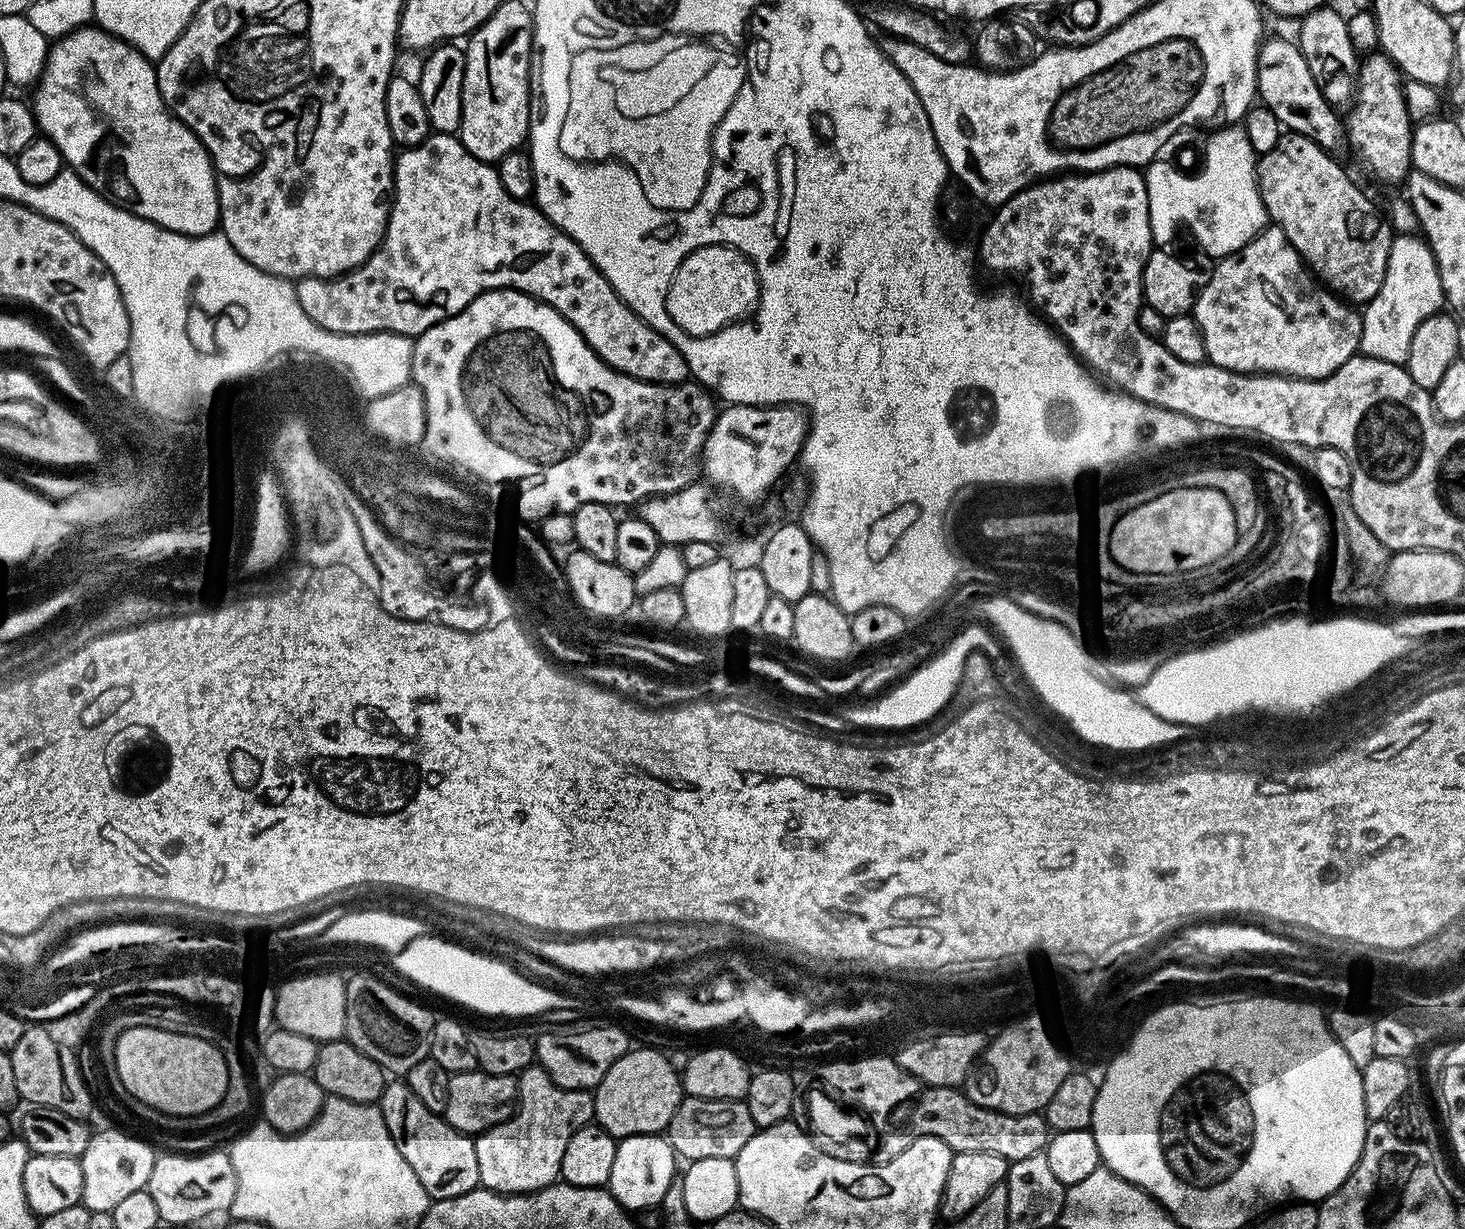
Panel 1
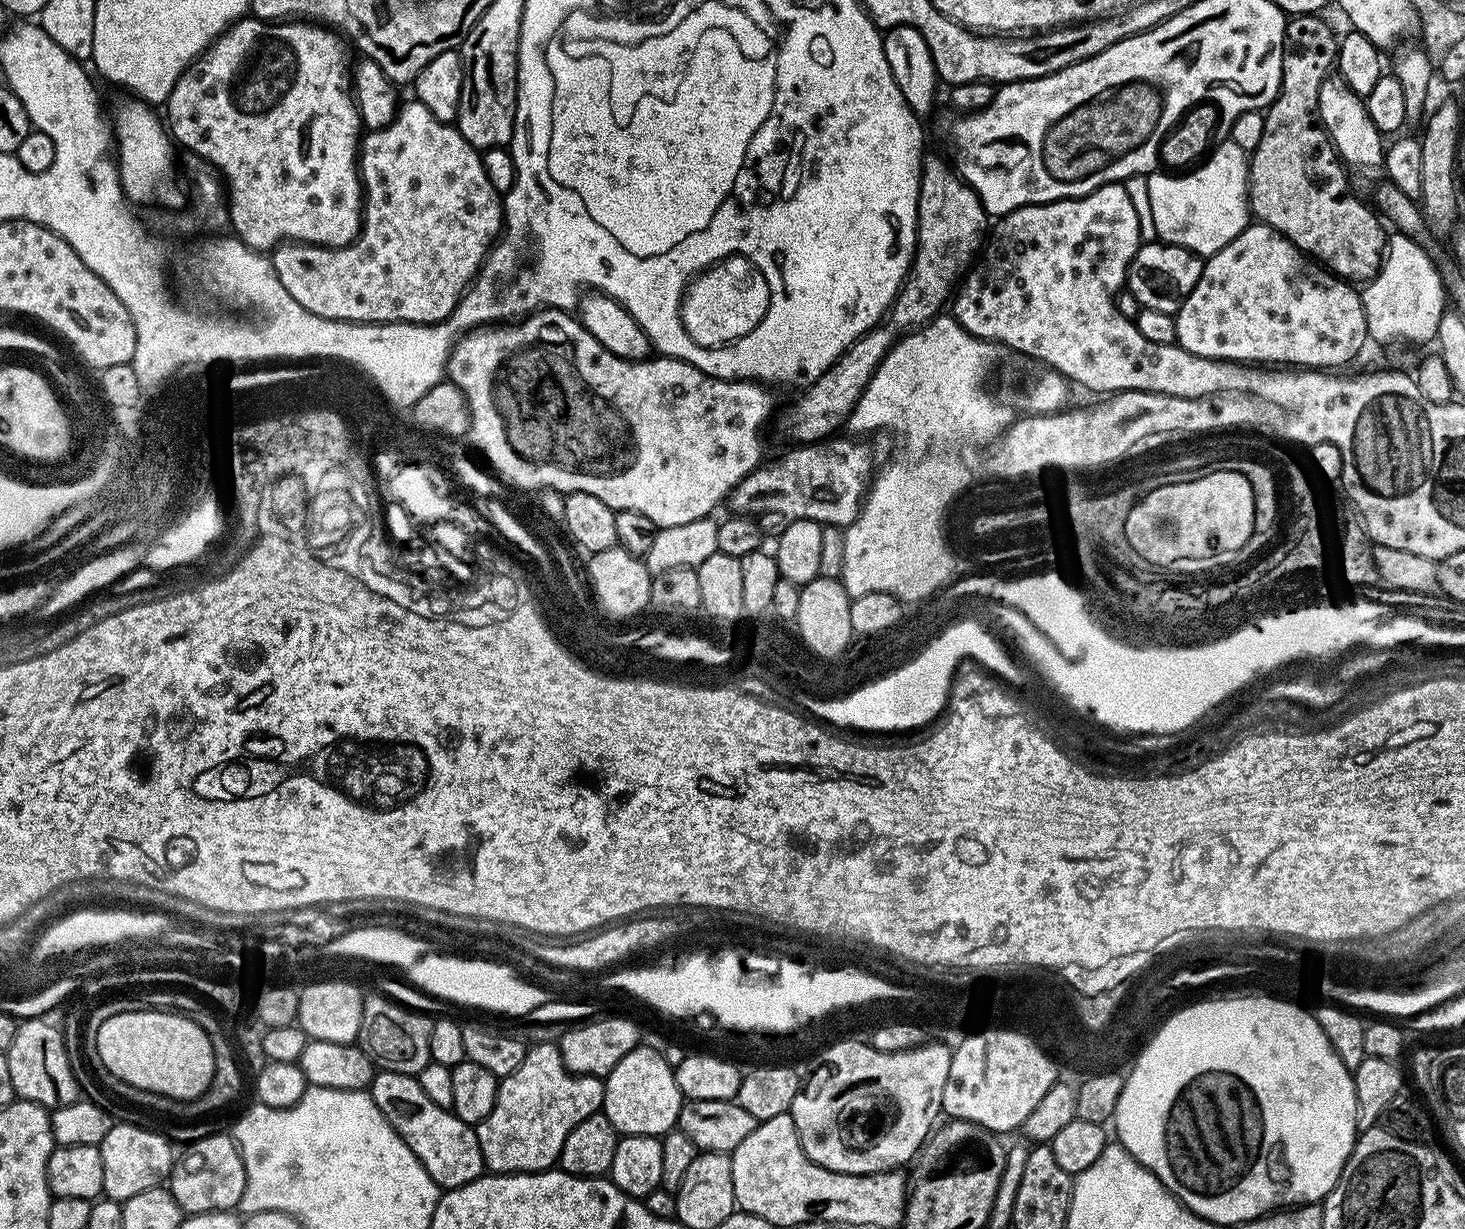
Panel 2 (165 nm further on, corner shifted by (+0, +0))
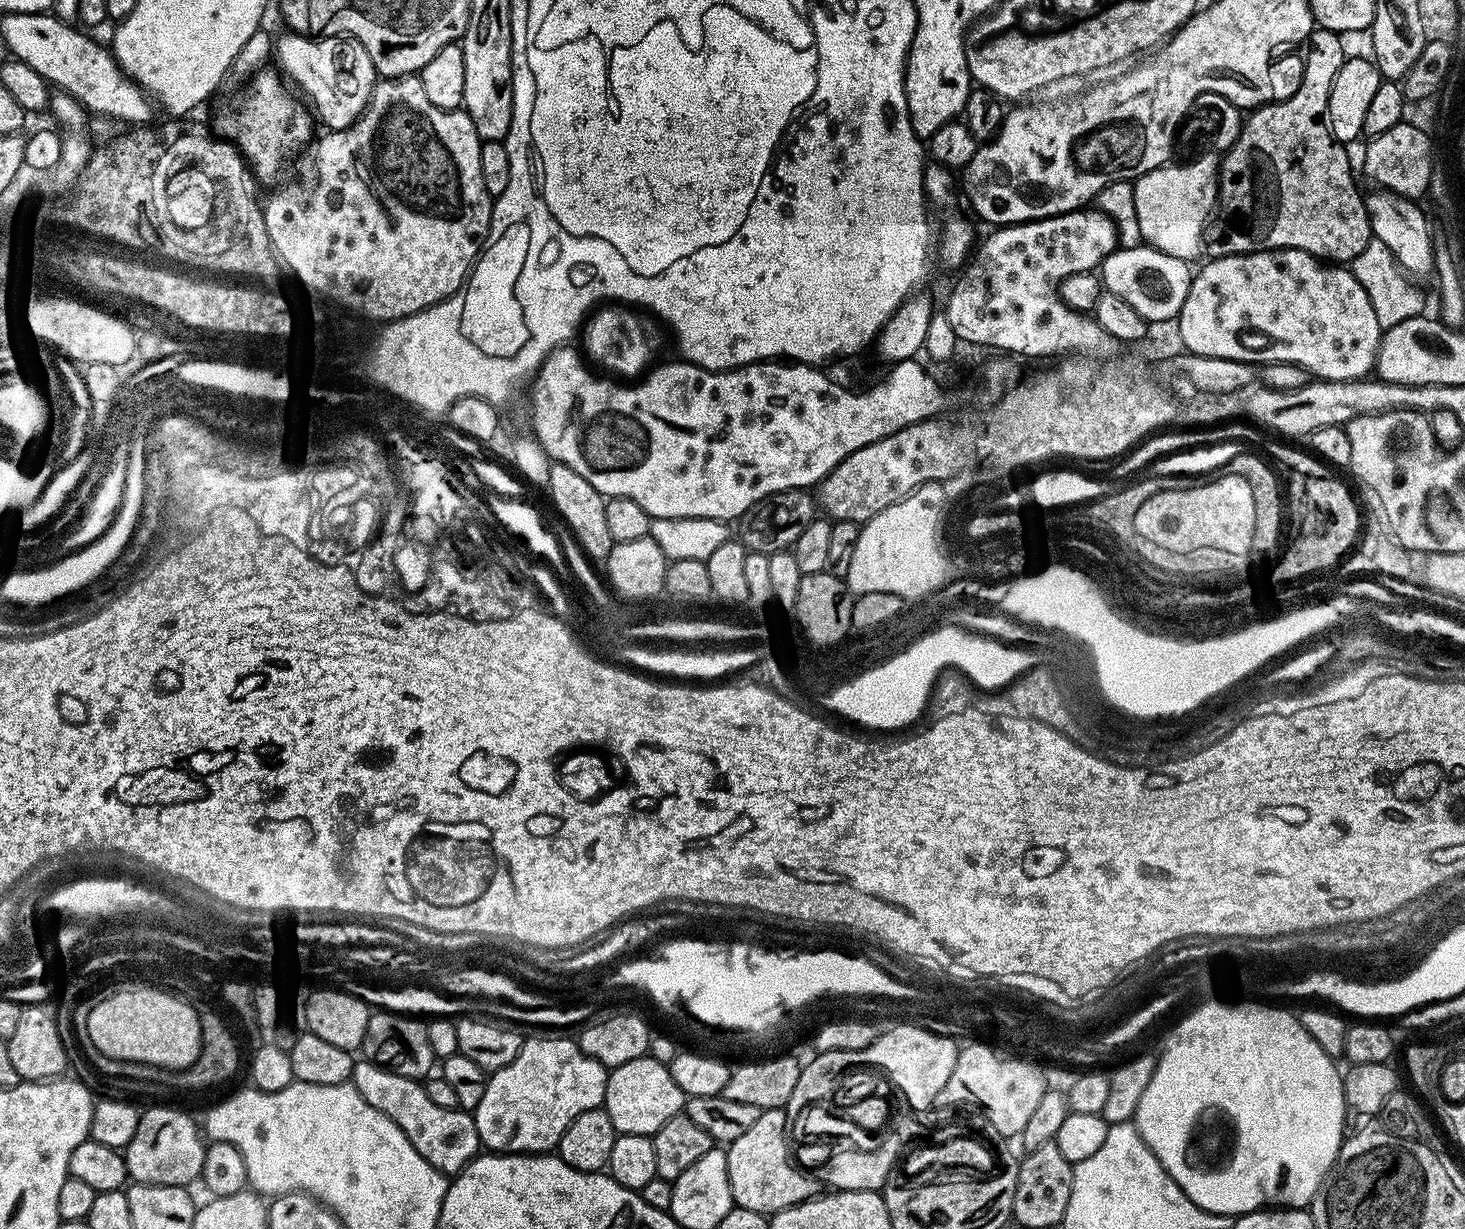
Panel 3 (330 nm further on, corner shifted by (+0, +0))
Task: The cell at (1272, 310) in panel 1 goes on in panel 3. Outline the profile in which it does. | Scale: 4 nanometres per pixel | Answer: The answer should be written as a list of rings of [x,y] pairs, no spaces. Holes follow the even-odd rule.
[[[1271,248],[1261,252],[1247,252],[1237,256],[1218,256],[1201,263],[1192,277],[1190,294],[1186,294],[1186,302],[1182,302],[1182,310],[1178,317],[1181,338],[1185,349],[1193,356],[1209,356],[1210,358],[1230,358],[1243,364],[1267,366],[1269,364],[1296,364],[1317,380],[1363,380],[1375,369],[1376,355],[1380,349],[1382,329],[1378,326],[1378,317],[1374,314],[1374,306],[1370,306],[1370,298],[1366,298],[1366,290],[1354,278],[1347,267],[1325,262],[1306,254],[1306,250],[1297,248]]]

